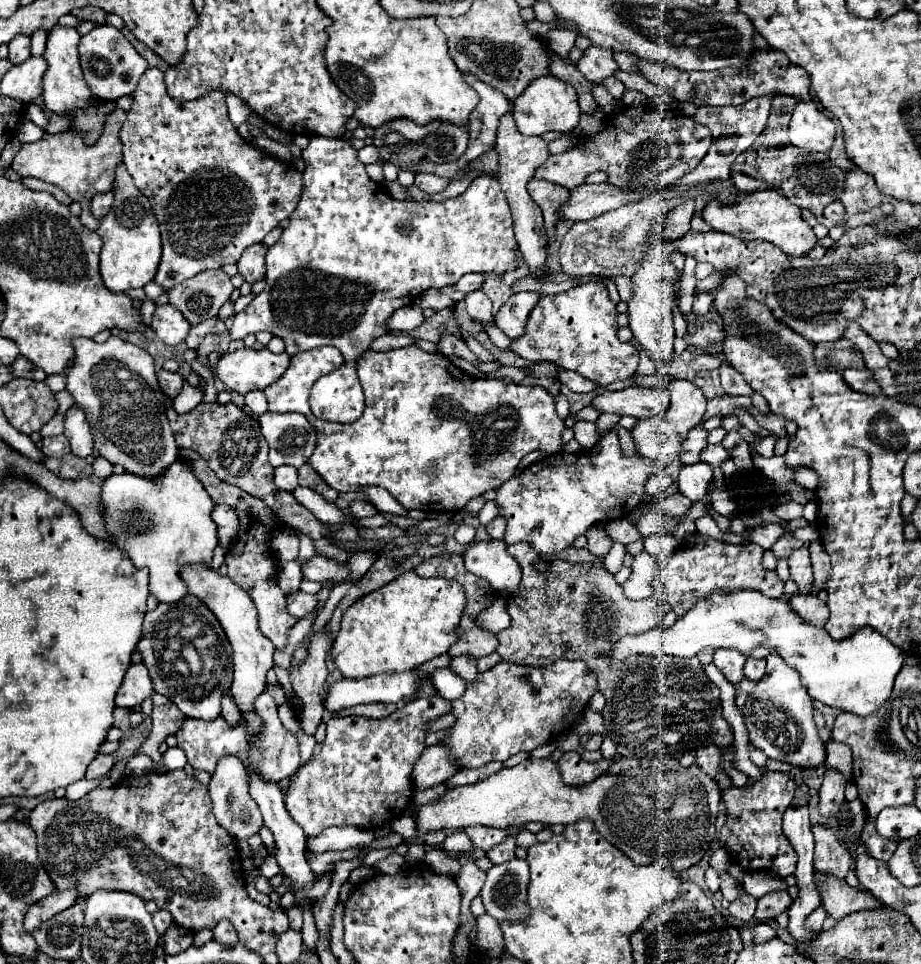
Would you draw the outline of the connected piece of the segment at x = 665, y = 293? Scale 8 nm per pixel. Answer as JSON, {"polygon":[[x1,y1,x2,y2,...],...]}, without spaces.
{"polygon":[[694,199,684,201,674,211,668,213,664,227,654,229,652,247,648,247,646,257,638,269,634,279,634,297,628,301,630,329,634,337,640,341,644,351,662,363,672,359,672,343,674,343,674,325,672,325,672,303,674,303,674,283,676,283,676,267,670,263,670,255,676,251,674,241,680,239,690,229,690,219,694,215]]}

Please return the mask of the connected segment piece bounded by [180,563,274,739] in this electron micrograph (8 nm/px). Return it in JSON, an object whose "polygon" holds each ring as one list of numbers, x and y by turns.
{"polygon":[[204,563,180,567,180,577,184,577,188,593,196,595,204,605,208,605,208,609,212,609,212,613,222,623,222,629,226,631,226,637,234,651,232,653,234,681,228,689,228,695,234,699,234,703,242,715,248,739,256,739,262,733,262,719,256,715,254,701,260,693,266,691,266,673,272,667,272,655,274,655,272,643,258,629,256,607,254,607,250,595,240,585,232,583,232,579,228,579,228,577,222,577,218,571,214,571,212,567,204,565]]}

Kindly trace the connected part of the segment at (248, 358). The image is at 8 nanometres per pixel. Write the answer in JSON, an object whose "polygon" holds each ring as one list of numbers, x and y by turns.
{"polygon":[[266,347,260,351,238,349,234,353,224,353,212,375,216,375,230,391,246,395,250,391,264,391,270,383,280,379,288,369,290,357,286,353,272,353]]}

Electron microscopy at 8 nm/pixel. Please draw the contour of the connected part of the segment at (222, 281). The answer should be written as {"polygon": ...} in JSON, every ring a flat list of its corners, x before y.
{"polygon":[[204,271,204,275,186,279,168,291,168,299,192,325,198,325,204,319,216,317,232,291,230,277,224,271]]}

